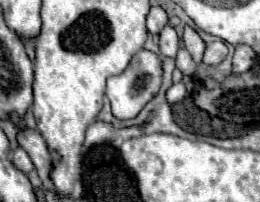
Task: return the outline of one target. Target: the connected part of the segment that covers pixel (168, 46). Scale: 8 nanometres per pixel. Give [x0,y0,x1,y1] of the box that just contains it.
[160,26,178,58]

